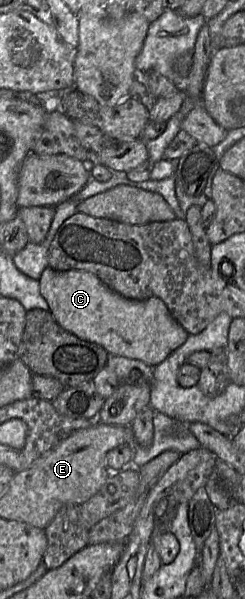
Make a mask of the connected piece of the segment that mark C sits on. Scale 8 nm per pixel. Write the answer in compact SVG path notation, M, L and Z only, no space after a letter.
M47 267L38 280L40 293L47 301L56 322L78 338L101 345L110 355L140 360L154 367L189 336L161 299L127 299L90 272L58 271Z

